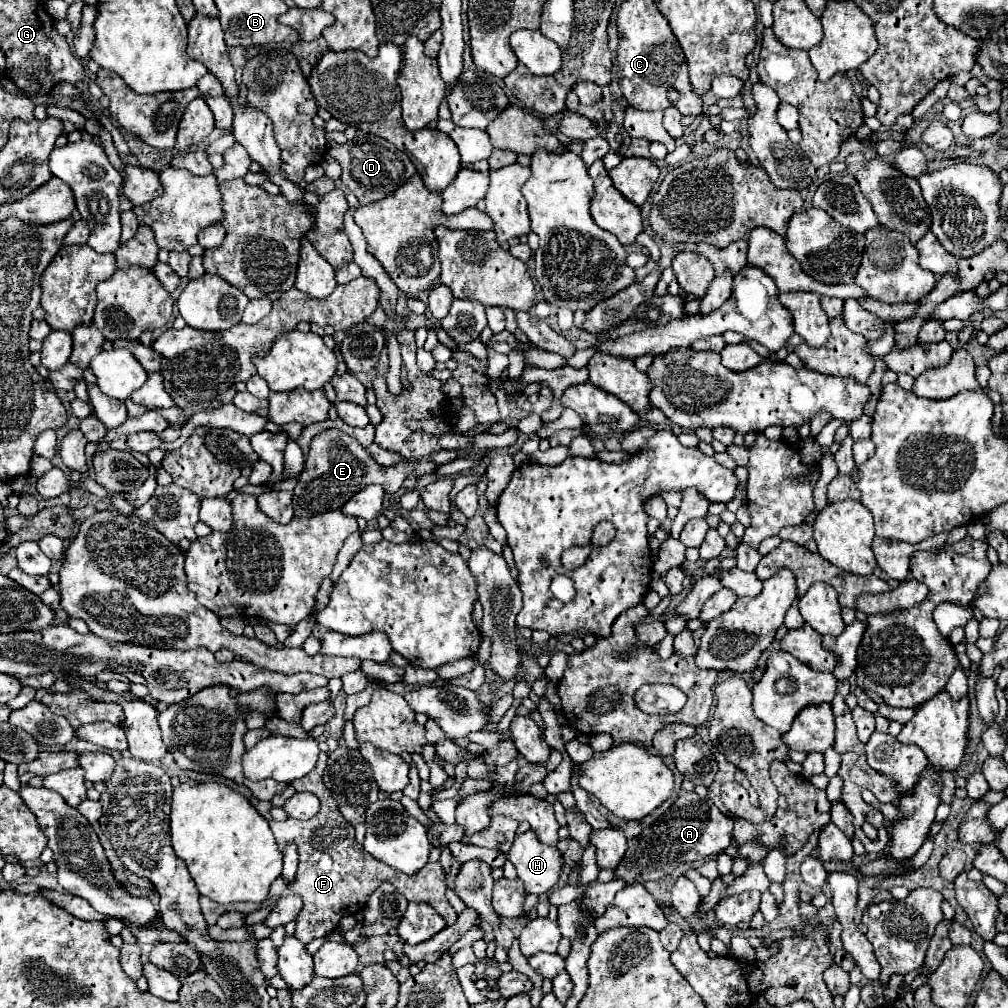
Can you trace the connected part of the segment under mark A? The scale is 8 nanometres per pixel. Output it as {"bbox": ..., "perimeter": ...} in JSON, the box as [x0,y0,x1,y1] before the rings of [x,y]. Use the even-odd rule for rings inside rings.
{"bbox":[613,791,733,883],"perimeter":[[[681,791],[679,793],[679,799],[669,807],[669,811],[665,811],[659,817],[659,821],[655,821],[653,825],[649,825],[647,829],[643,829],[641,835],[629,839],[629,849],[623,855],[623,859],[619,861],[619,865],[615,867],[613,873],[615,873],[615,879],[623,879],[625,883],[647,883],[647,881],[655,881],[655,879],[661,879],[661,877],[673,873],[673,869],[677,869],[681,863],[705,859],[709,855],[717,855],[725,847],[729,847],[731,843],[733,843],[733,819],[727,817],[725,813],[721,813],[713,805],[713,801],[709,797],[701,799],[693,791]]]}

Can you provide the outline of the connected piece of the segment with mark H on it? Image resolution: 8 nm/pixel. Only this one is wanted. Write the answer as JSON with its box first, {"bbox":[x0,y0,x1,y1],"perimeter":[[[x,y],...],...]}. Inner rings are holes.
{"bbox":[509,829,563,895],"perimeter":[[[531,829],[515,837],[509,849],[509,861],[515,865],[527,893],[535,895],[547,893],[557,883],[563,865],[559,849],[541,843]]]}

